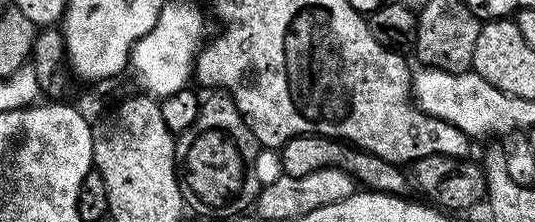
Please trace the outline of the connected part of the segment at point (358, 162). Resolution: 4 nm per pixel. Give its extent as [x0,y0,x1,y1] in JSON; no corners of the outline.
[279,135,406,195]

